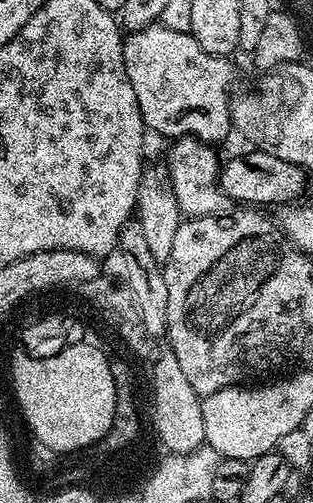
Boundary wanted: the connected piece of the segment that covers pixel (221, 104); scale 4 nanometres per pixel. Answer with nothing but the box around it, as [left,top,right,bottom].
[123,25,233,145]

